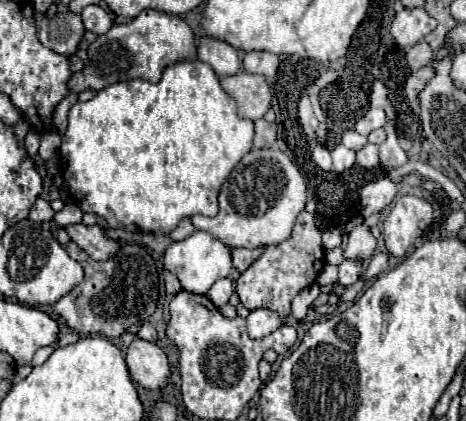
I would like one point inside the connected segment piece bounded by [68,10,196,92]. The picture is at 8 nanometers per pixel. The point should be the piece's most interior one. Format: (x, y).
(142, 49)

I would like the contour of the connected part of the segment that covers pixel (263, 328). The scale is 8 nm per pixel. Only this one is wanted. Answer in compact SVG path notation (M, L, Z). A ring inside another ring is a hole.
M266 308L252 310L248 314L246 322L248 322L248 334L252 338L264 338L282 326L282 318L278 316L278 312L272 312Z

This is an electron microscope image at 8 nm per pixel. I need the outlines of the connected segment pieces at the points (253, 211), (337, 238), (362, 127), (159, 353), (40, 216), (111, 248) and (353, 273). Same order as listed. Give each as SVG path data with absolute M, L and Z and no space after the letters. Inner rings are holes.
M250 150L240 164L232 170L228 180L220 186L218 194L218 204L220 210L216 216L192 216L192 224L196 230L204 230L224 242L230 248L258 248L258 246L270 246L270 244L280 244L286 240L292 232L292 224L296 216L304 210L306 202L306 182L298 170L298 166L282 152L282 150Z
M330 228L330 230L326 230L322 234L322 246L324 246L326 252L332 250L332 248L336 248L336 246L340 246L340 244L342 244L342 232L340 232L340 228Z
M368 110L368 112L356 122L354 130L356 130L358 134L368 136L372 130L382 128L384 124L386 124L386 114L384 114L384 110Z
M134 338L126 352L126 364L132 378L148 390L158 390L168 382L170 376L168 358L164 350L152 342Z
M38 198L36 202L34 202L34 206L30 208L30 220L32 222L46 222L46 220L52 220L52 216L54 216L54 210L50 208L50 204L46 202L46 200L42 200L42 198Z
M74 224L64 228L72 242L76 242L88 256L94 260L108 260L108 256L114 256L118 252L118 242L110 240L100 226L84 226Z
M344 260L340 264L340 278L338 278L338 284L342 288L350 288L358 282L360 278L360 272L362 272L362 264L358 262L350 262L350 260Z

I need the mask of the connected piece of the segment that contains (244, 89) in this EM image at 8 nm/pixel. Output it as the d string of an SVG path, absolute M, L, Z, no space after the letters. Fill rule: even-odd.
M238 72L234 76L220 78L220 84L236 100L240 118L252 122L264 118L270 108L270 90L264 76Z

